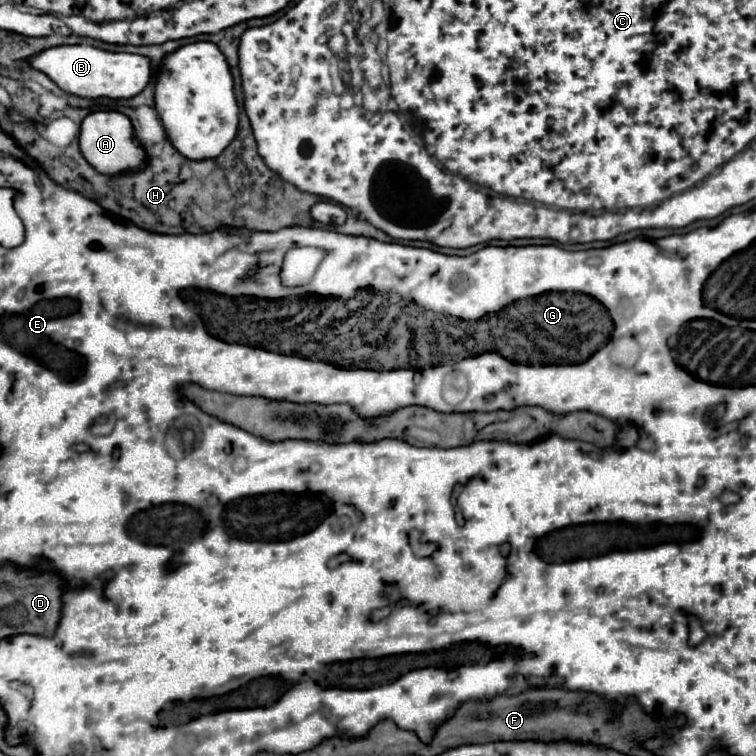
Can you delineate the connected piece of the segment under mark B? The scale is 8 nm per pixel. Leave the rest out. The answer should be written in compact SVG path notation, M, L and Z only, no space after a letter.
M59 45L45 49L37 55L31 55L29 65L41 73L45 73L51 81L57 83L65 93L87 97L87 99L131 99L139 95L151 81L151 59L135 53L121 51L105 51L91 45Z

